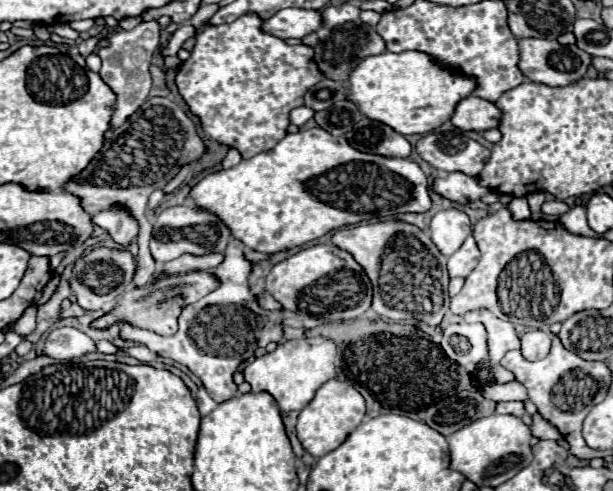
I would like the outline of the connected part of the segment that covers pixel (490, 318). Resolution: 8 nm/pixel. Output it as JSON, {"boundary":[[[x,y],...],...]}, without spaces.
{"boundary":[[[476,309],[464,315],[464,321],[468,323],[484,323],[486,331],[488,331],[488,349],[490,349],[490,363],[494,363],[494,367],[498,369],[498,381],[510,381],[512,373],[508,373],[506,369],[500,367],[500,359],[506,351],[512,349],[520,349],[520,337],[516,335],[516,329],[510,321],[502,321],[498,319],[494,313],[490,313],[488,309]]]}

